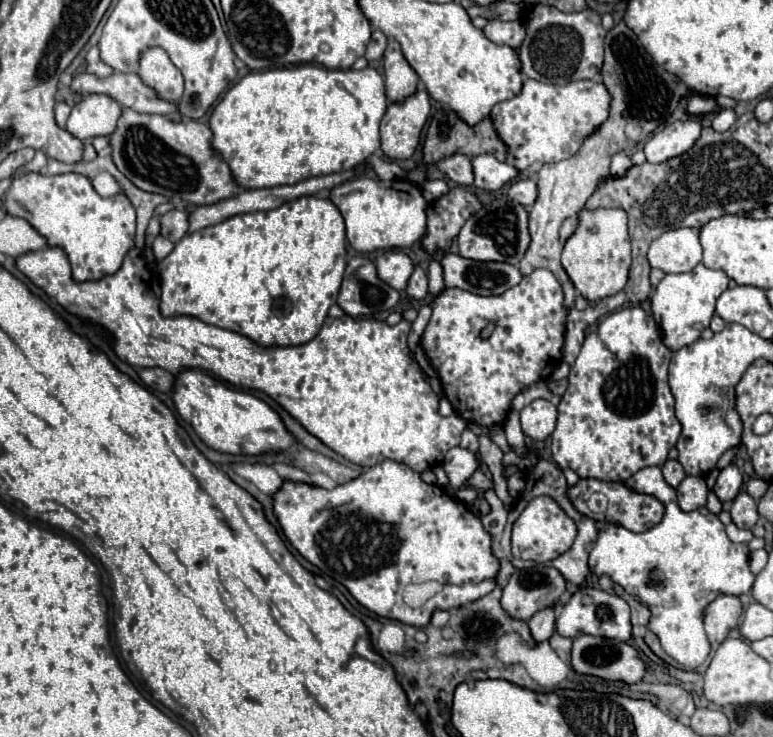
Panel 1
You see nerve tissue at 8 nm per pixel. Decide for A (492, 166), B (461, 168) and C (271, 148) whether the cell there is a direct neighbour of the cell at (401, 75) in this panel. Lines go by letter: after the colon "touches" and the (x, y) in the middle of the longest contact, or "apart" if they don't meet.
A: apart
B: apart
C: touches (384, 86)

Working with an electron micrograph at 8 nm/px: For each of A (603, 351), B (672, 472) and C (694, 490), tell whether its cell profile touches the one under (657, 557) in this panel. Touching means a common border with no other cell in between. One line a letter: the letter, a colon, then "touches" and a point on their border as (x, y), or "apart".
A: touches (641, 469)
B: touches (664, 479)
C: touches (680, 506)

